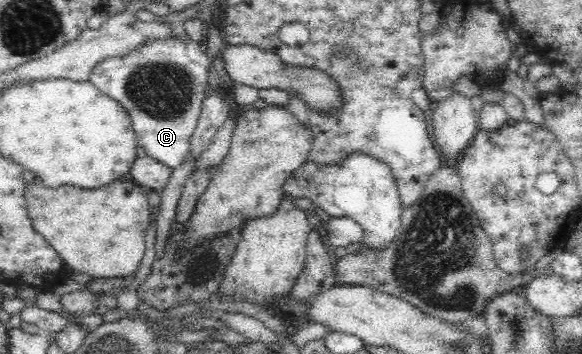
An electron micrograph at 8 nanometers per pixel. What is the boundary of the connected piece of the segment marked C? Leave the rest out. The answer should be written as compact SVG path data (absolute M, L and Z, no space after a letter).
M173 33L159 39L147 37L145 43L137 45L122 57L111 57L100 61L93 67L90 81L98 91L117 101L129 114L138 145L143 147L147 156L170 167L179 167L187 158L190 138L199 123L206 88L209 87L210 69L218 68L212 64L207 52L201 50L201 43L188 33Z

